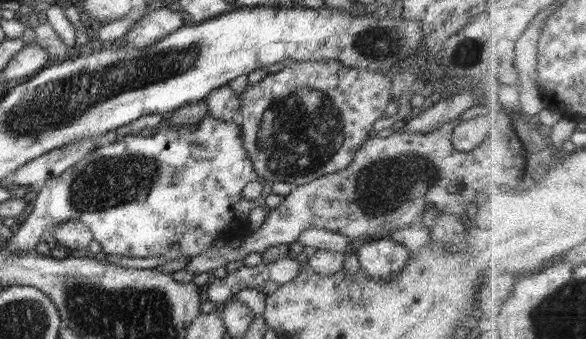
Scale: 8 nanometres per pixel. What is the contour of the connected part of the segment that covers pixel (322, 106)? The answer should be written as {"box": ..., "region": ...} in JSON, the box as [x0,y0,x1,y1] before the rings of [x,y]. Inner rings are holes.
{"box":[240,59,394,186],"region":[[[336,59],[320,60],[320,61],[292,61],[282,69],[273,74],[268,74],[264,79],[254,85],[246,86],[244,94],[242,94],[240,113],[244,118],[244,123],[241,125],[242,145],[248,153],[248,157],[252,159],[254,169],[260,177],[272,184],[274,181],[284,181],[284,183],[292,183],[294,186],[310,183],[314,179],[325,176],[326,174],[336,173],[337,171],[346,169],[358,148],[369,139],[370,131],[373,129],[373,124],[376,119],[384,116],[384,110],[394,99],[391,91],[391,74],[386,74],[378,70],[369,70],[364,68],[346,67]]]}

